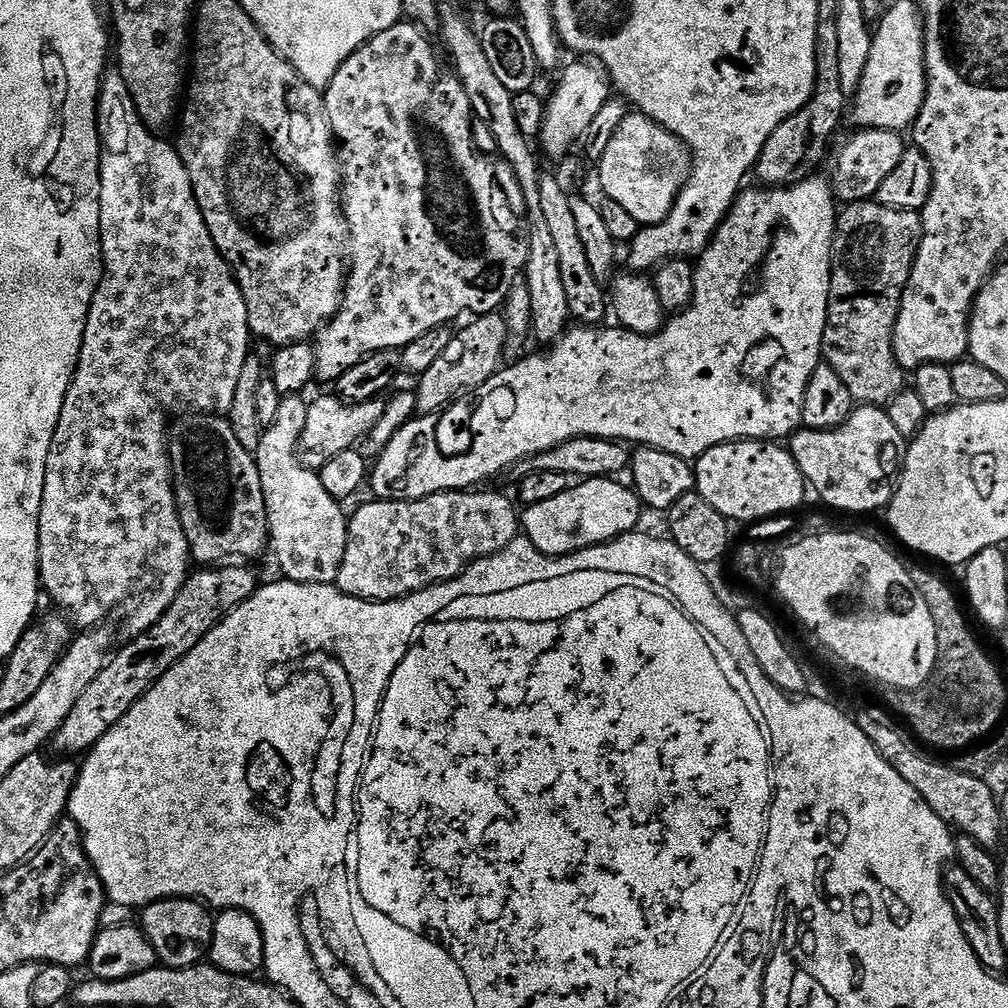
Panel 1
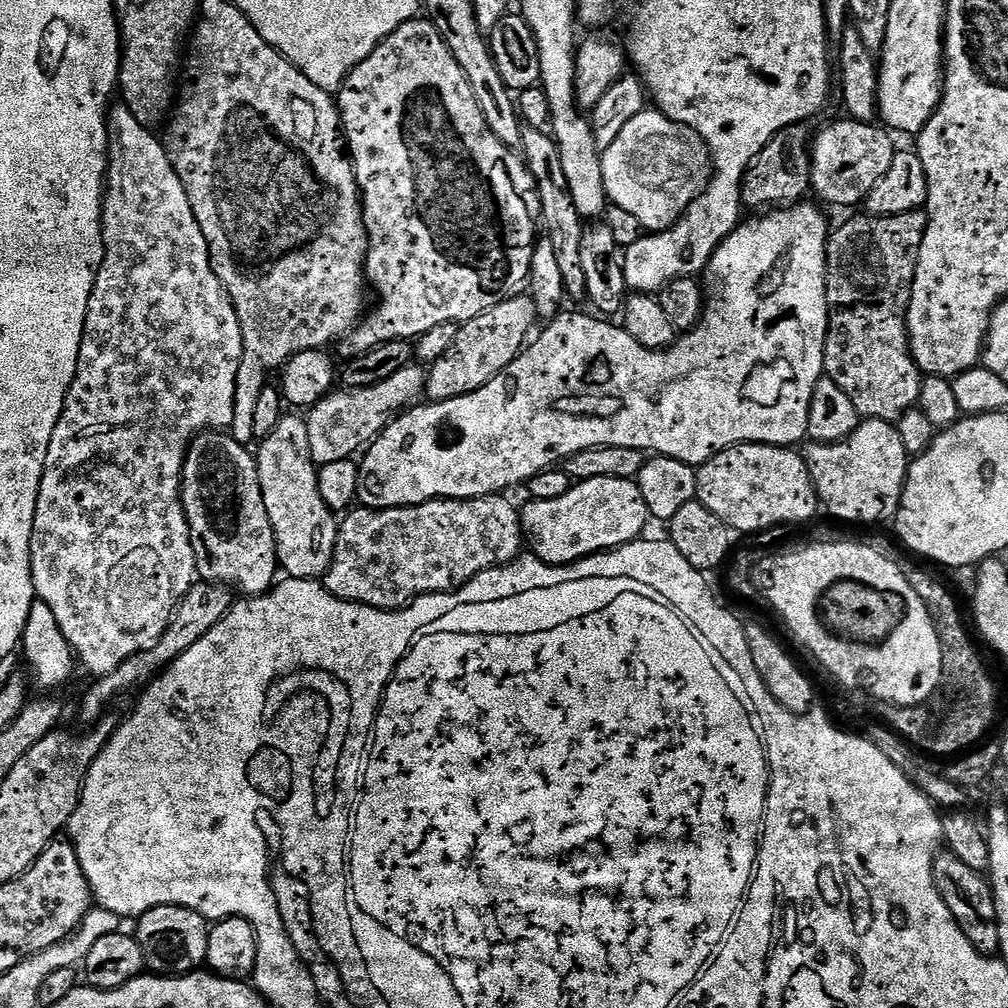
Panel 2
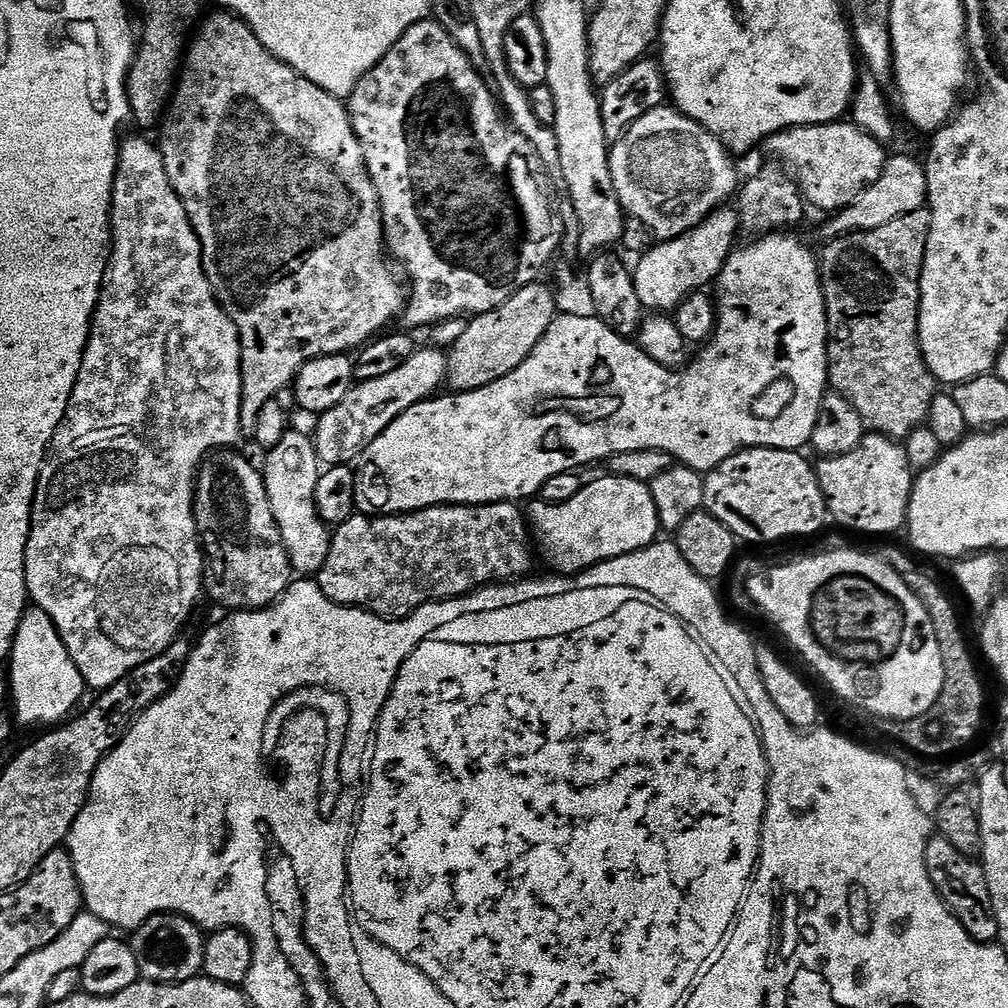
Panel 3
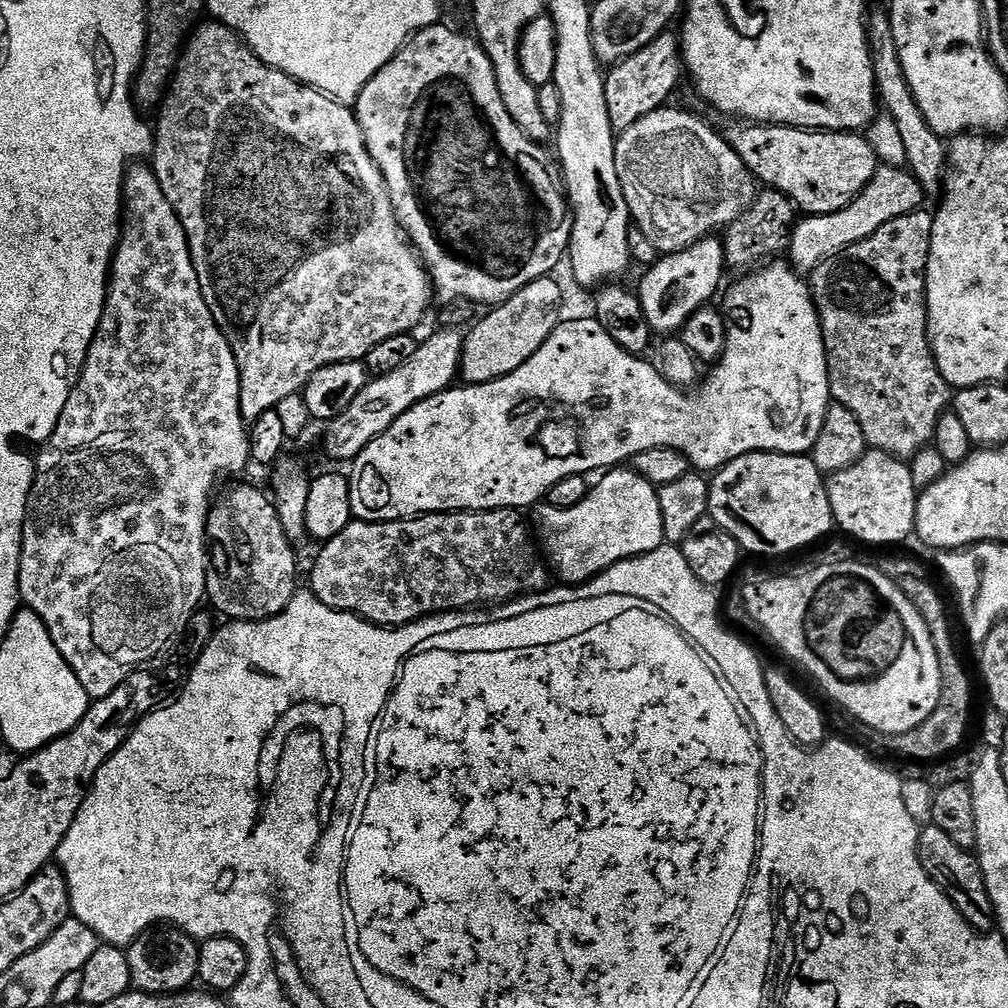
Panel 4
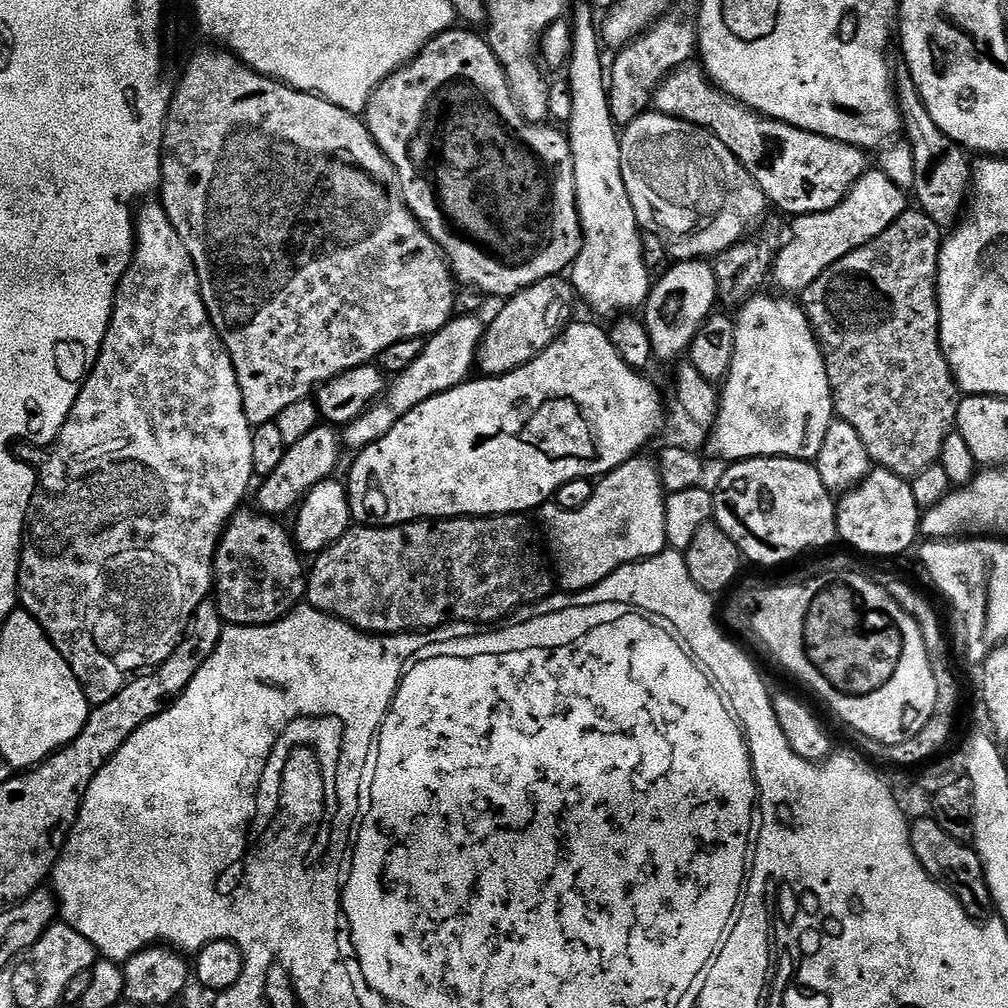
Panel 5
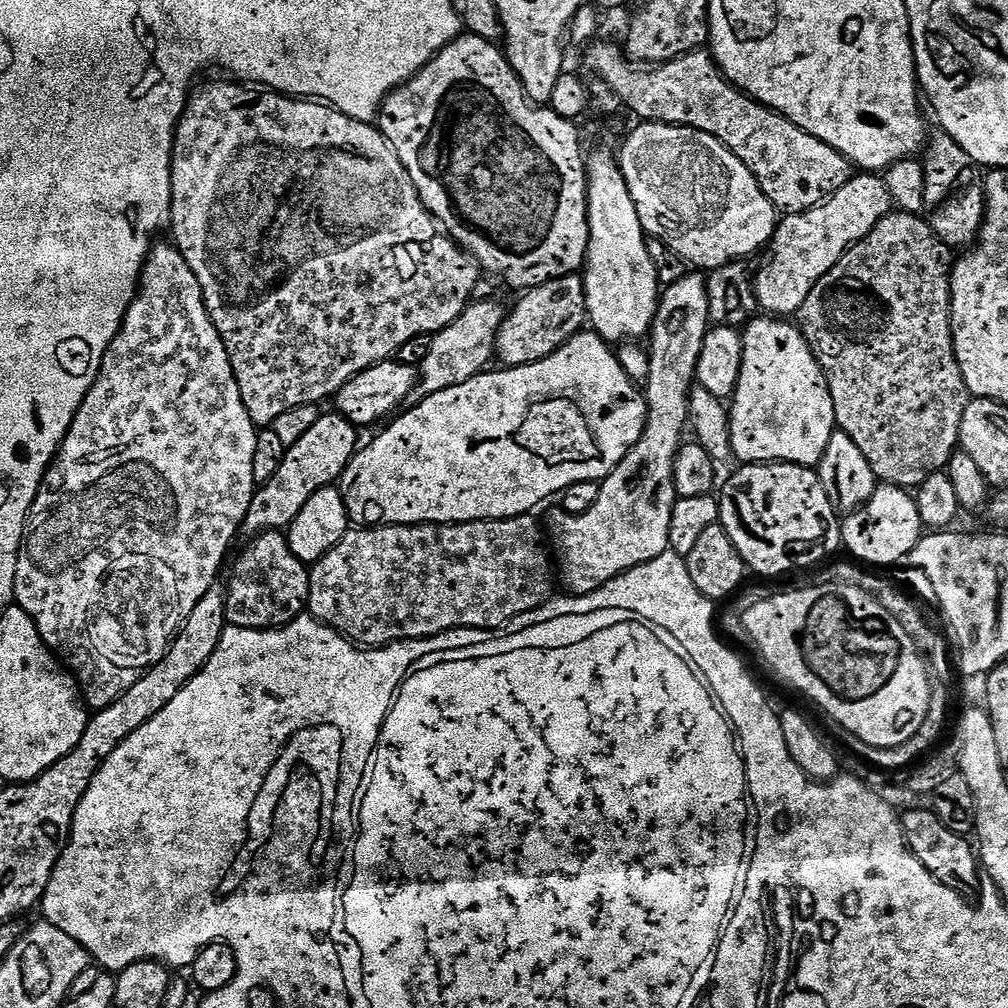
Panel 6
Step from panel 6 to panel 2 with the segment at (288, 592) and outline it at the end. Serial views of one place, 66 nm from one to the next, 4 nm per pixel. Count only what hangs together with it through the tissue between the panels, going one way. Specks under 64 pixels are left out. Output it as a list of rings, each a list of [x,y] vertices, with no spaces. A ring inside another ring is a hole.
[[[227,431],[200,432],[184,456],[180,500],[192,535],[199,579],[231,586],[237,593],[255,598],[272,591],[278,580],[278,565],[274,526],[270,526],[270,514],[262,502],[256,457],[248,451]]]

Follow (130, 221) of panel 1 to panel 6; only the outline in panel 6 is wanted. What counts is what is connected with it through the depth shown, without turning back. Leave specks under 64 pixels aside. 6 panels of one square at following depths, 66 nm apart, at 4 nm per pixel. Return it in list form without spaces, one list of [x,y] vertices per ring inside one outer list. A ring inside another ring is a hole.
[[[153,243],[152,251],[140,272],[136,296],[126,310],[126,318],[120,324],[118,334],[112,339],[102,358],[98,378],[86,394],[82,406],[78,406],[78,414],[68,427],[66,438],[60,443],[60,450],[44,475],[44,483],[40,486],[40,492],[28,514],[28,522],[24,526],[24,540],[20,543],[20,557],[14,578],[15,603],[26,610],[30,618],[34,618],[38,634],[42,634],[48,647],[74,673],[84,703],[92,710],[110,706],[168,653],[176,633],[188,620],[190,610],[194,610],[202,594],[206,594],[206,590],[217,583],[216,575],[219,574],[224,559],[225,564],[229,559],[228,547],[235,542],[236,535],[241,535],[246,510],[250,510],[252,495],[258,487],[254,478],[257,425],[253,424],[242,402],[226,346],[206,310],[202,286],[198,286],[198,278],[194,270],[190,270],[180,249],[175,243],[167,243]]]

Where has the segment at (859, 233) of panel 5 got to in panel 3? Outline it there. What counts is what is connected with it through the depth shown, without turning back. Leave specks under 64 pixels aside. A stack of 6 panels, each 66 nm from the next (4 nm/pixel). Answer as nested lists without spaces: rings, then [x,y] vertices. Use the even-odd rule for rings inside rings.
[[[889,155],[884,162],[884,169],[878,178],[853,204],[841,208],[831,217],[824,232],[828,238],[846,236],[850,232],[878,230],[878,226],[886,226],[886,222],[894,222],[894,218],[902,218],[906,214],[914,214],[914,210],[925,207],[928,203],[928,183],[923,163],[912,156]]]

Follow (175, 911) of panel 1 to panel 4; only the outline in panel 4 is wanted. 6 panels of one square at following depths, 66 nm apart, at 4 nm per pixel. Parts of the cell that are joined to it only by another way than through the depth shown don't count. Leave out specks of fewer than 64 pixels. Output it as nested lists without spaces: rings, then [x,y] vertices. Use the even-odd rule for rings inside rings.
[[[153,926],[147,932],[143,932],[133,944],[127,945],[126,951],[133,989],[175,994],[191,989],[198,977],[200,944],[191,934],[178,927]]]

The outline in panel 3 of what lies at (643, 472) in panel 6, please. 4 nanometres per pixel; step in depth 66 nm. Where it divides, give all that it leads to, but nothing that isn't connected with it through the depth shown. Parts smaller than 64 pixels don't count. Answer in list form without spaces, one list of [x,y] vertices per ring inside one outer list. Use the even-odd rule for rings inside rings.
[[[721,206],[697,228],[690,229],[673,240],[653,243],[635,262],[632,272],[633,286],[638,292],[641,306],[656,314],[668,314],[680,307],[693,292],[708,287],[720,275],[722,266],[737,243],[740,232],[740,214],[735,207]],[[604,474],[601,480],[592,480],[589,484],[587,481],[581,487],[580,492],[574,494],[574,498],[570,498],[570,502],[547,504],[546,501],[537,499],[532,503],[529,503],[527,505],[529,508],[526,508],[526,516],[530,521],[531,539],[534,541],[539,555],[541,552],[545,562],[552,567],[549,569],[561,576],[574,576],[604,560],[613,560],[619,556],[649,548],[652,544],[657,543],[659,536],[656,535],[661,535],[662,532],[651,487],[642,482],[634,482],[634,478]]]

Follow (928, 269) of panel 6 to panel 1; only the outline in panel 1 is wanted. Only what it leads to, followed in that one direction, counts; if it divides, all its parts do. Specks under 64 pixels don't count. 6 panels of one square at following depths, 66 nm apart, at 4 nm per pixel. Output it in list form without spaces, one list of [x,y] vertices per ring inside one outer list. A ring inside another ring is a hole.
[[[875,199],[847,205],[836,217],[836,237],[832,243],[832,277],[828,295],[828,321],[824,331],[823,359],[842,378],[857,405],[887,406],[906,388],[906,369],[894,354],[894,334],[900,303],[910,282],[924,221],[920,212],[894,210]]]

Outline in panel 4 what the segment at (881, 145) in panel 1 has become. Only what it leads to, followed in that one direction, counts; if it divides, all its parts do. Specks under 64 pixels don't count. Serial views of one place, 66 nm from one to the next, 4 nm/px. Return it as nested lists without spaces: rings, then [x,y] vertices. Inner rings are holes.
[[[732,122],[728,129],[723,129],[722,135],[726,143],[742,158],[742,162],[761,185],[775,188],[777,192],[791,198],[801,213],[809,216],[834,214],[850,202],[874,178],[878,161],[874,154],[874,146],[870,146],[867,135],[860,132],[821,132],[807,128],[790,128],[787,126],[769,126],[767,124],[752,124],[745,126],[740,122]]]

